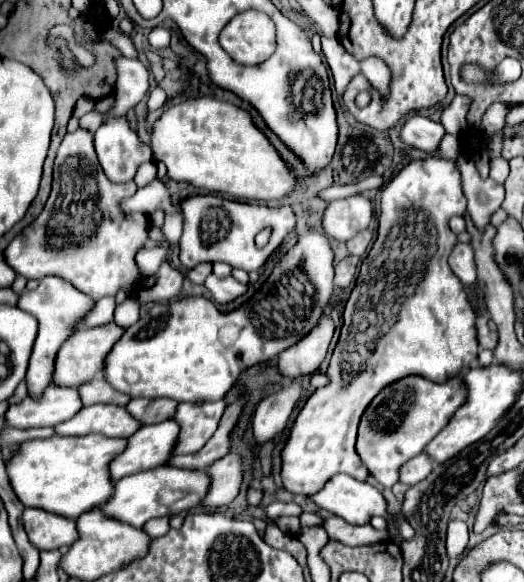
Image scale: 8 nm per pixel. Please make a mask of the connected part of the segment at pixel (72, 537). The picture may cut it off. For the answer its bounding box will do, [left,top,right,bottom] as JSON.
[23,508,77,550]

